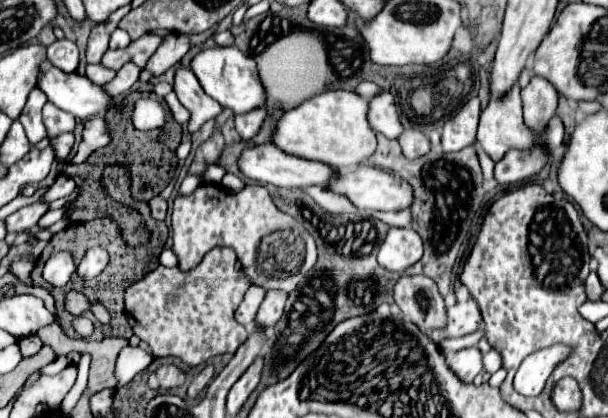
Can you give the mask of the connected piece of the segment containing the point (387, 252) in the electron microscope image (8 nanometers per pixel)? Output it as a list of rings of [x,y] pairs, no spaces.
[[[391,227],[383,245],[379,247],[377,261],[387,271],[403,273],[423,255],[423,241],[415,229]]]

